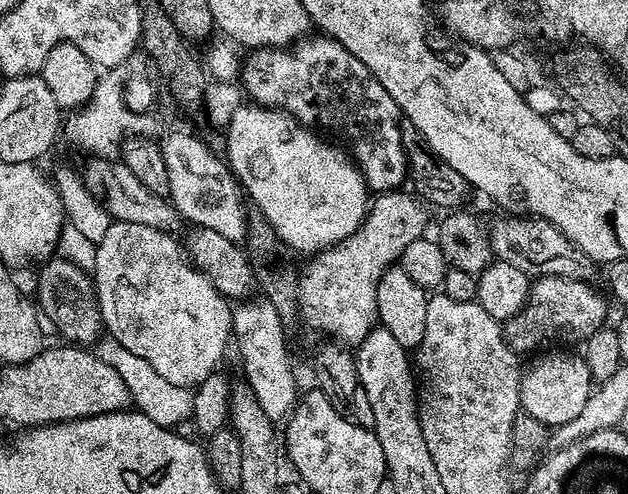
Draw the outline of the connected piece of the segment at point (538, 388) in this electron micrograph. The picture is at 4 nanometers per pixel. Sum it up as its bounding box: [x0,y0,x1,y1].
[519,351,593,429]

